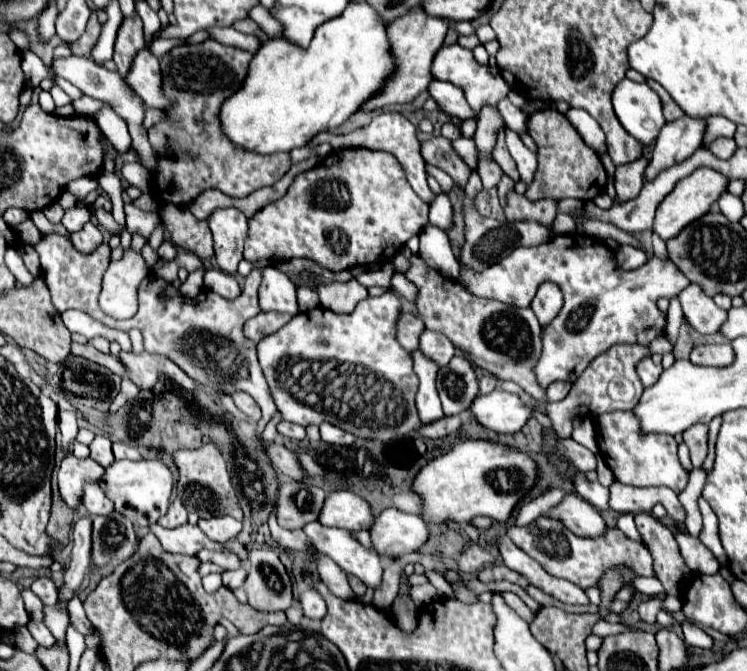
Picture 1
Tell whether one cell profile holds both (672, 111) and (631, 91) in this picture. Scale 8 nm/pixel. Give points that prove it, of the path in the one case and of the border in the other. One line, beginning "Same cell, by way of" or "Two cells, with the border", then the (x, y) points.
Two cells, with the border (646, 82), (648, 86), (652, 88), (652, 90), (654, 90), (654, 92), (656, 92), (658, 96), (660, 96), (666, 123)

